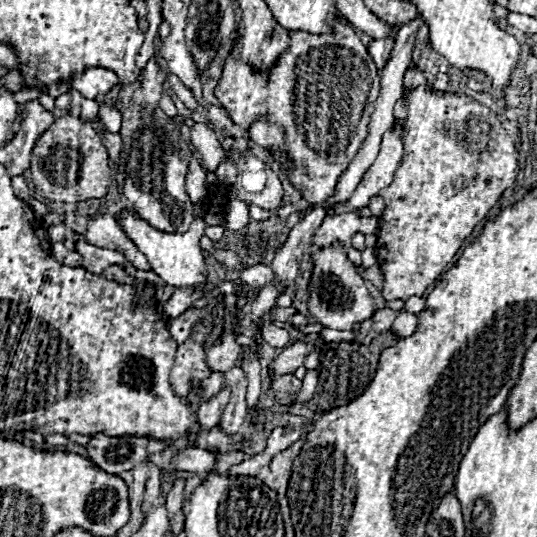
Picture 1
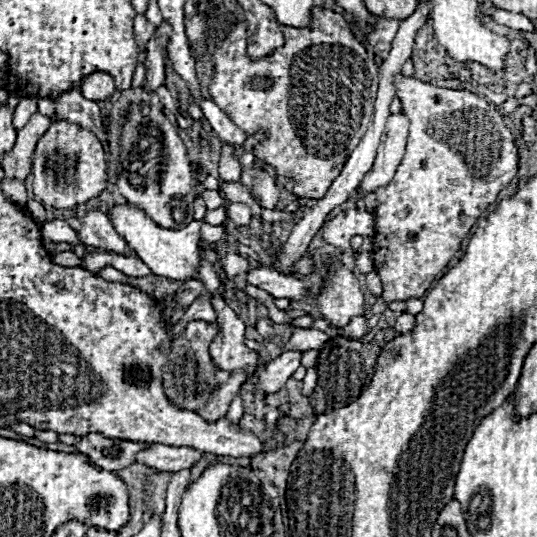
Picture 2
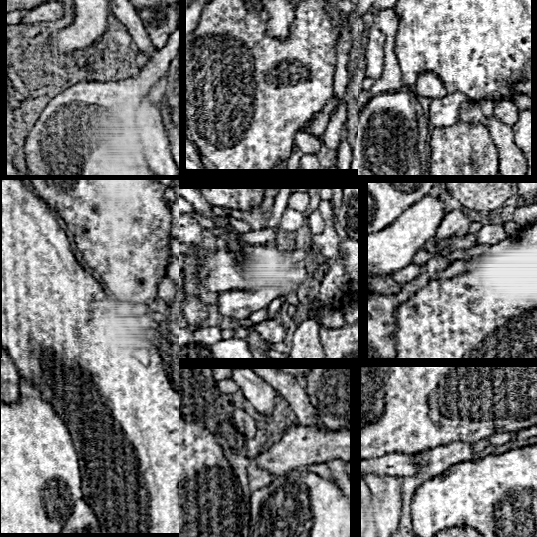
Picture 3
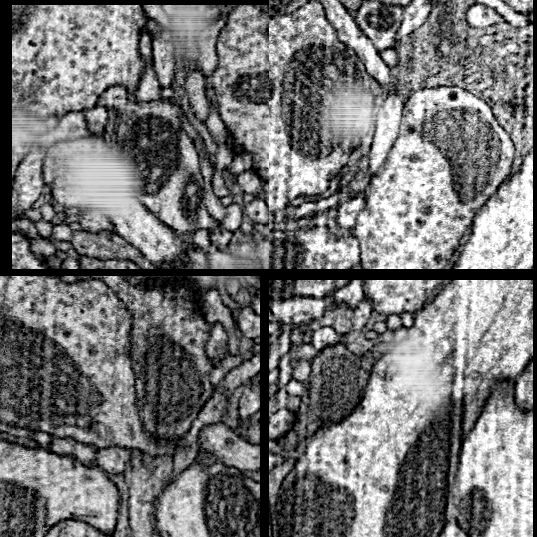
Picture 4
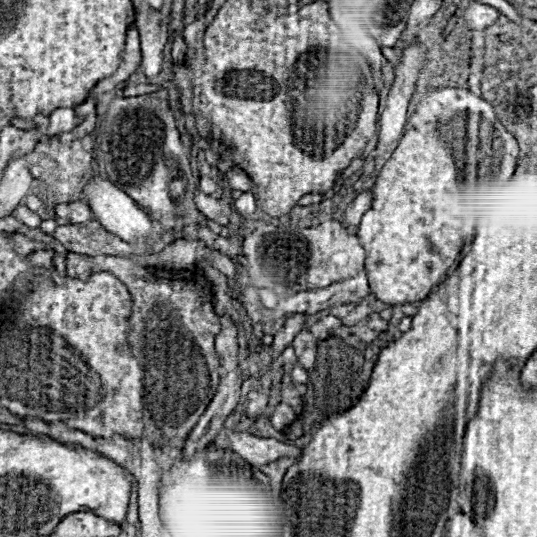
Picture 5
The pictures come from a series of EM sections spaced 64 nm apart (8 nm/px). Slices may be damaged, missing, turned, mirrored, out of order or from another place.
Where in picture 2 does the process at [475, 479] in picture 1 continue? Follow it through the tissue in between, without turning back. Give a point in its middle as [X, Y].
[523, 485]

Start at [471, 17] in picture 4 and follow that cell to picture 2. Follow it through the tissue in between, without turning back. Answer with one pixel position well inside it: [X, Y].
[513, 21]

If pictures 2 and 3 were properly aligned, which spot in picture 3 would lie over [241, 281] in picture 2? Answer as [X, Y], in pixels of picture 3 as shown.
[294, 291]

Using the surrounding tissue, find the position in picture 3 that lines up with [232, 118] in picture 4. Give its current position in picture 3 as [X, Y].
[323, 103]

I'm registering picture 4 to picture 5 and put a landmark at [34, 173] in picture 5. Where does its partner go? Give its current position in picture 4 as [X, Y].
[46, 178]

